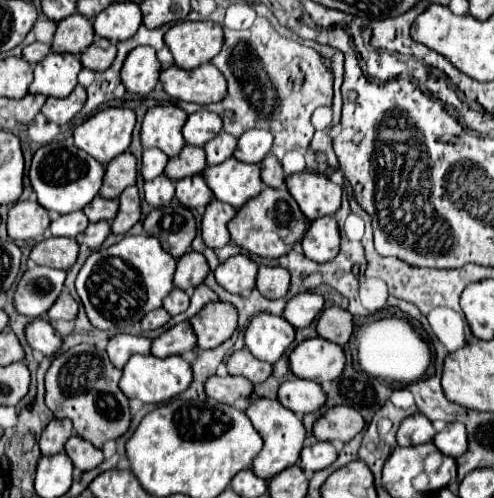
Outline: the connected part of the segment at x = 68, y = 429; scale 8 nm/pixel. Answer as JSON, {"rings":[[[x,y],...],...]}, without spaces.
{"rings":[[[52,419],[48,423],[48,429],[44,429],[42,439],[40,439],[40,451],[42,455],[56,455],[64,451],[64,445],[72,437],[72,423],[70,421],[60,421]]]}

